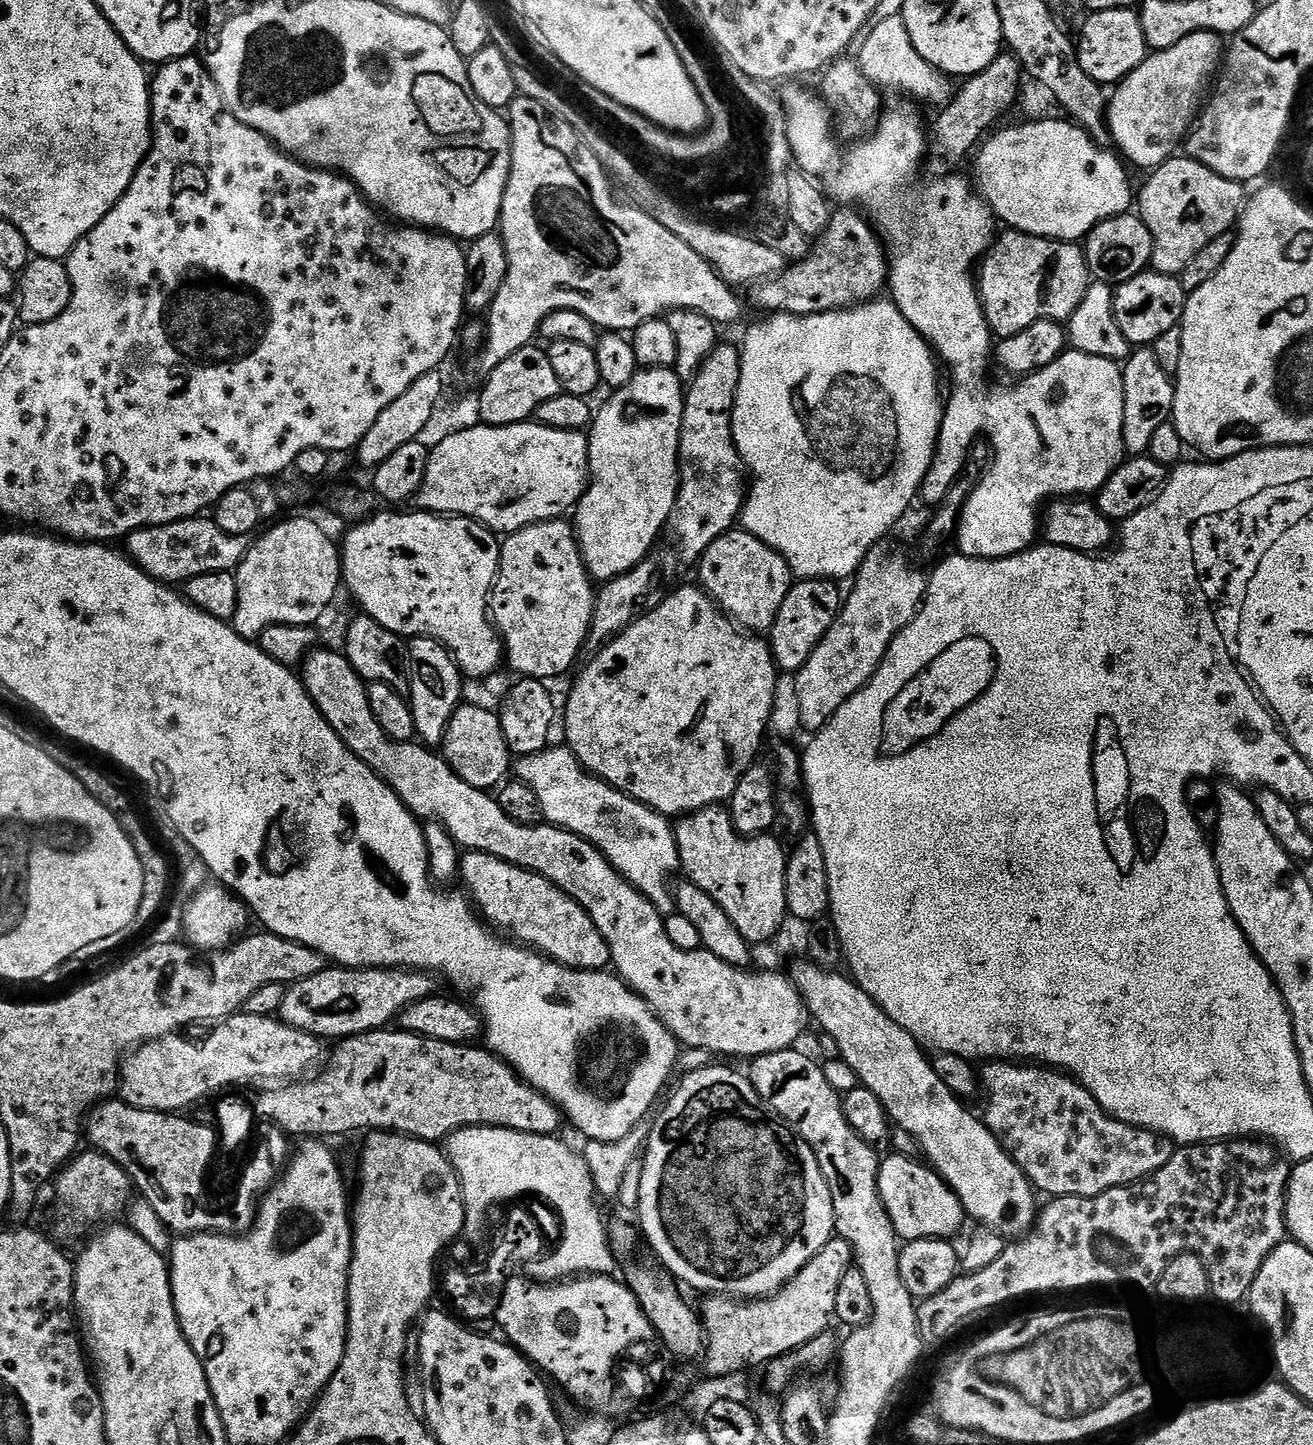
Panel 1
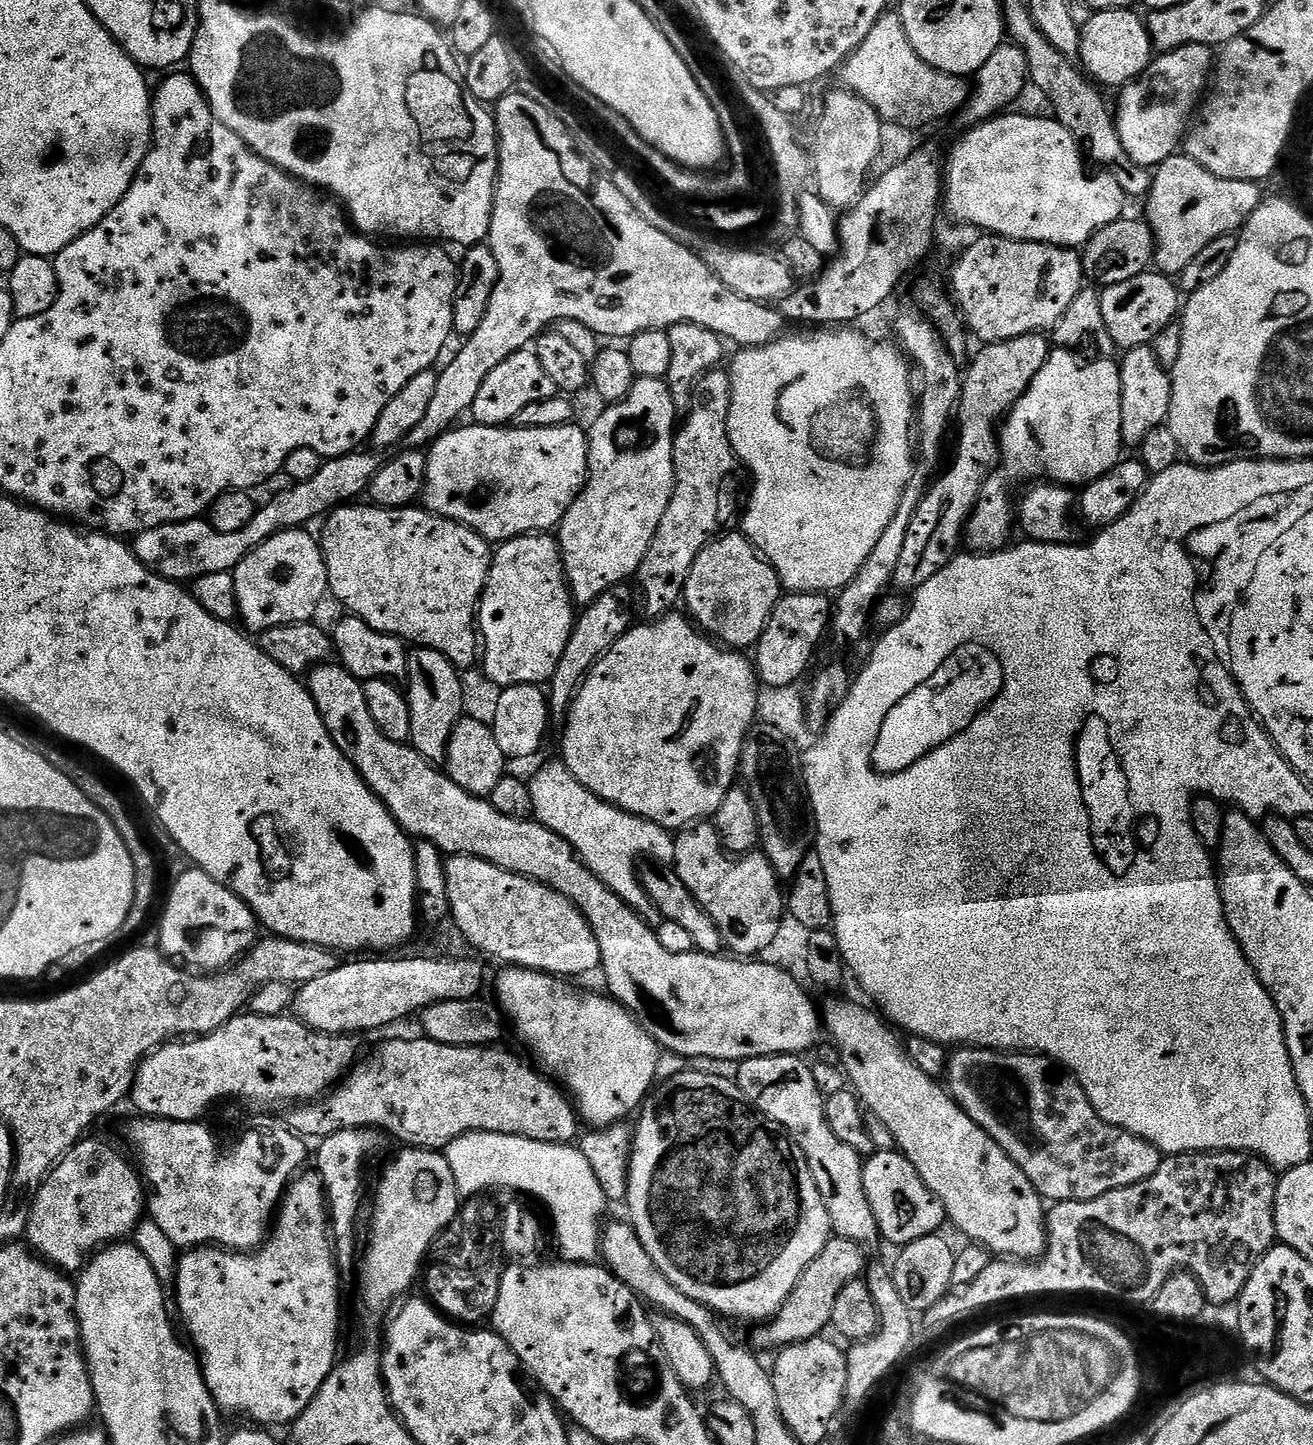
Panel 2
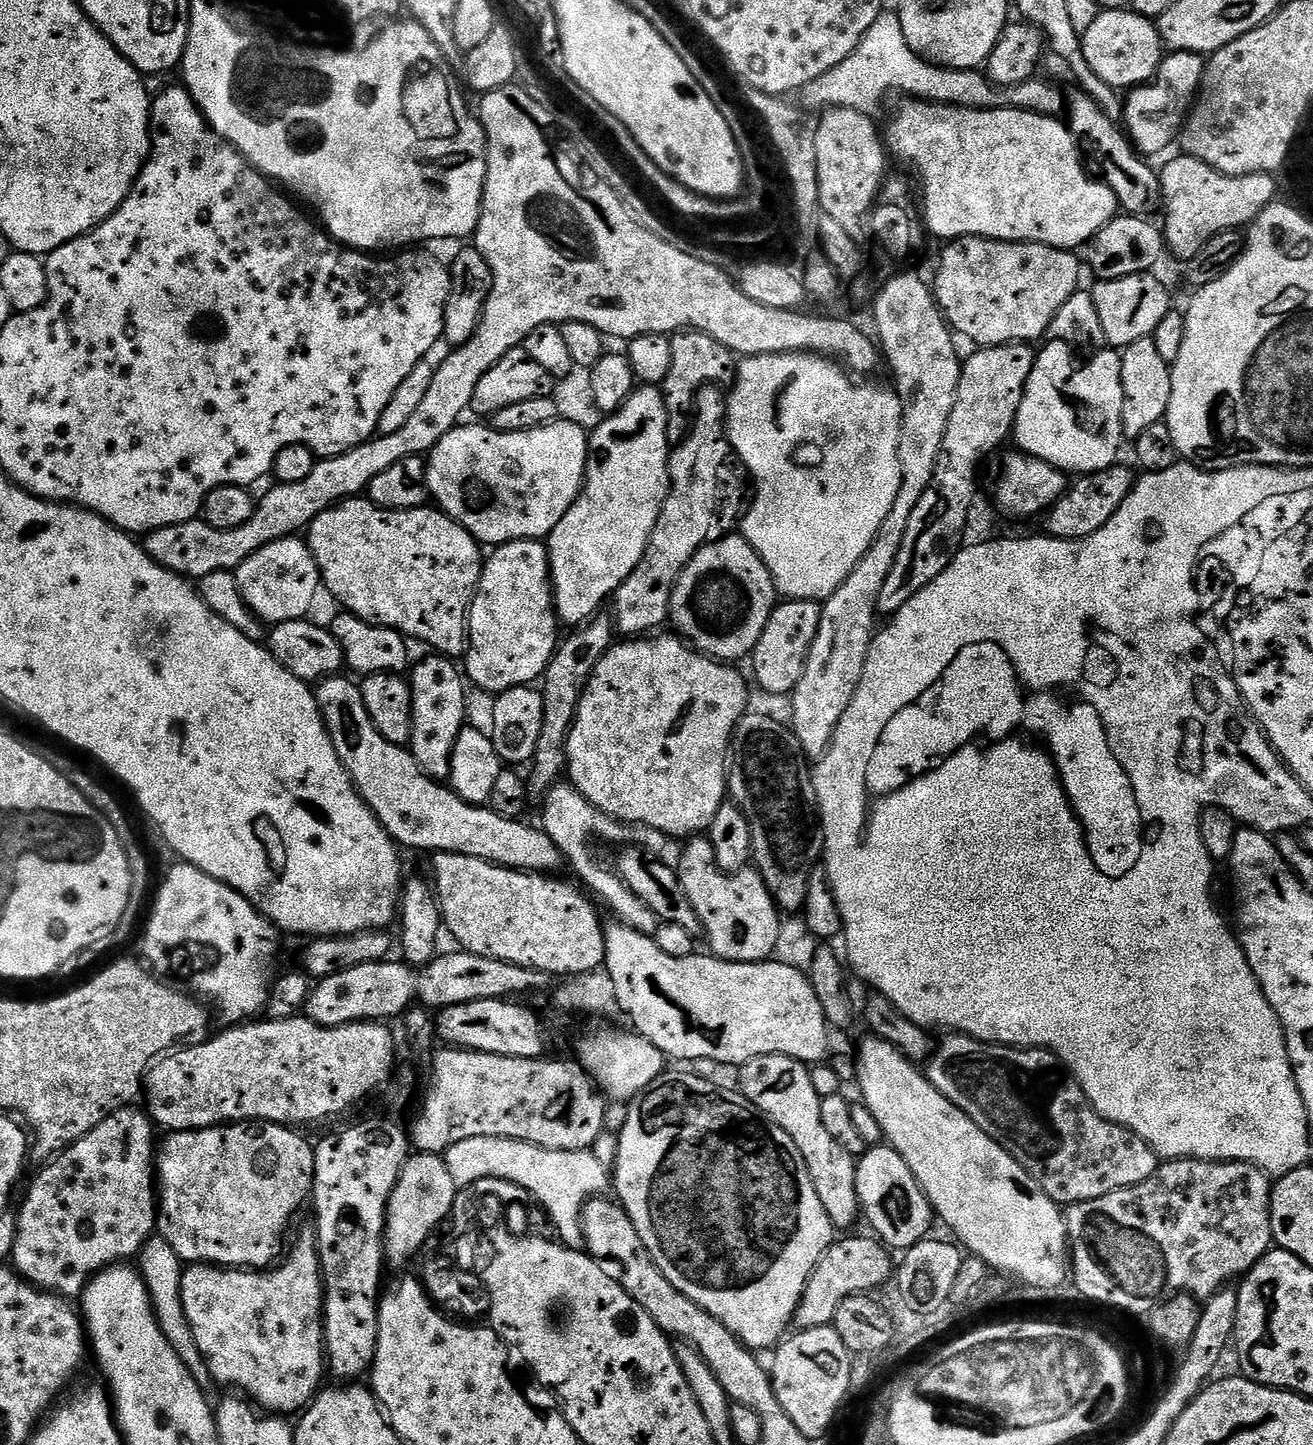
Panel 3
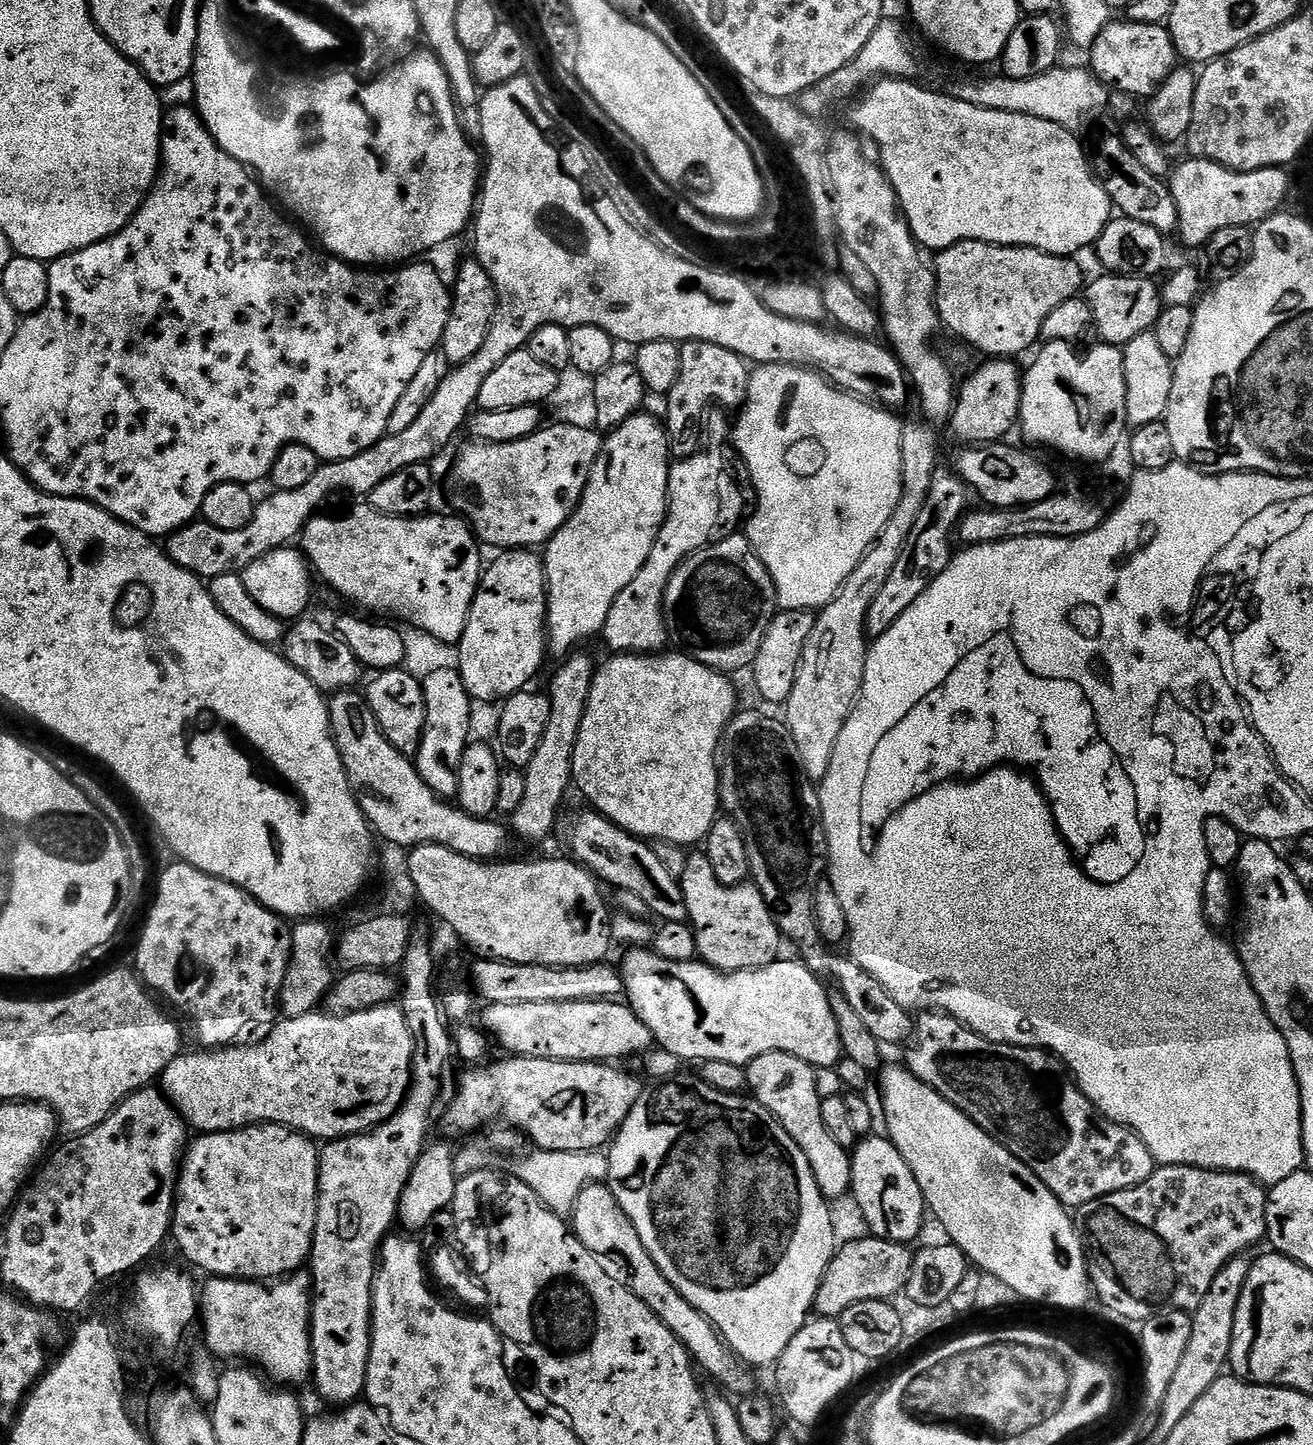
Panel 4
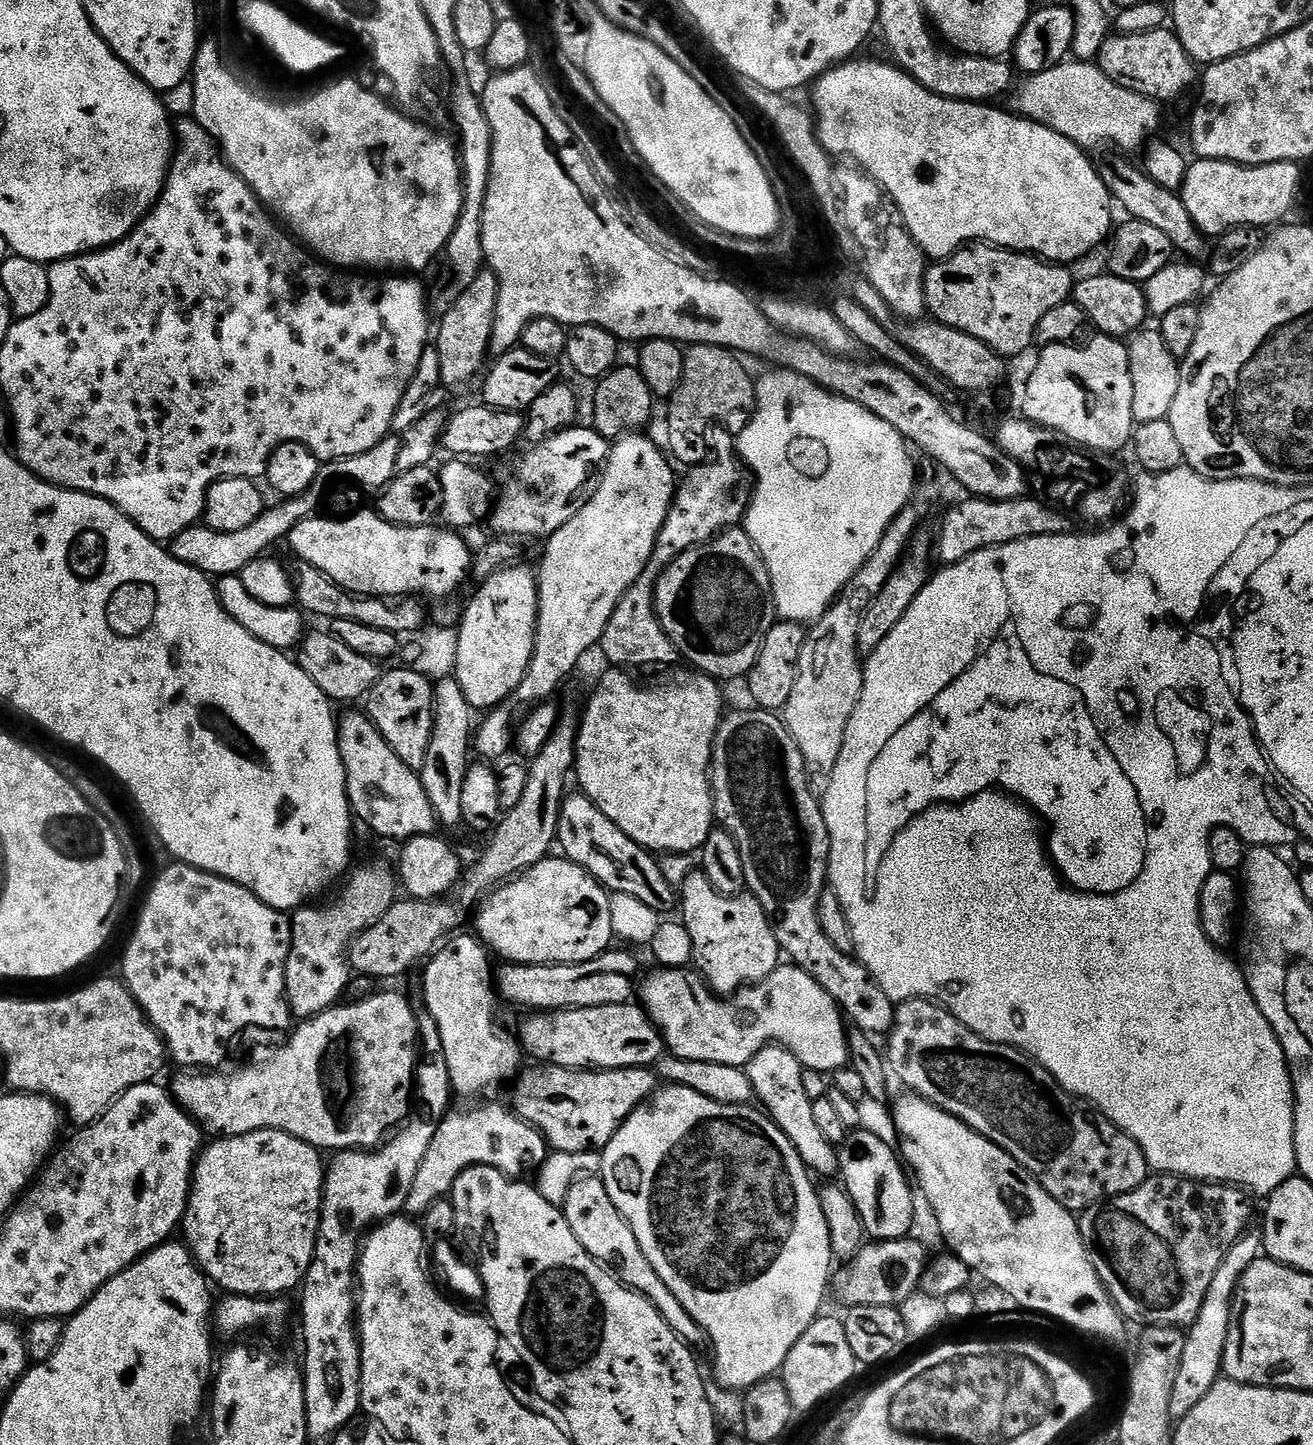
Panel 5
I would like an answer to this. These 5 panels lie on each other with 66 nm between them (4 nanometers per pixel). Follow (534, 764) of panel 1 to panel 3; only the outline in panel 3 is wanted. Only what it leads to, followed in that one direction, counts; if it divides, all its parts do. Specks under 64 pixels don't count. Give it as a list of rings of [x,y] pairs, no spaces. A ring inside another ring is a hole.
[[[568,782],[557,783],[543,797],[542,801],[544,801],[542,830],[550,838],[550,842],[554,842],[554,846],[558,846],[558,850],[564,855],[567,867],[570,866],[576,871],[577,878],[575,877],[575,879],[601,905],[604,903],[616,915],[613,917],[619,923],[633,928],[638,934],[655,937],[662,923],[658,914],[654,914],[654,910],[650,910],[650,906],[646,906],[646,902],[642,902],[642,898],[638,898],[638,894],[634,894],[634,890],[627,888],[609,865],[607,868],[606,865],[596,861],[596,848],[592,843],[595,840],[605,840],[608,844],[620,844],[619,846],[639,846],[649,856],[661,860],[666,866],[679,869],[680,859],[684,853],[681,841],[675,836],[667,836],[653,828],[641,828],[615,820],[613,816],[608,816],[602,810],[598,810]]]

